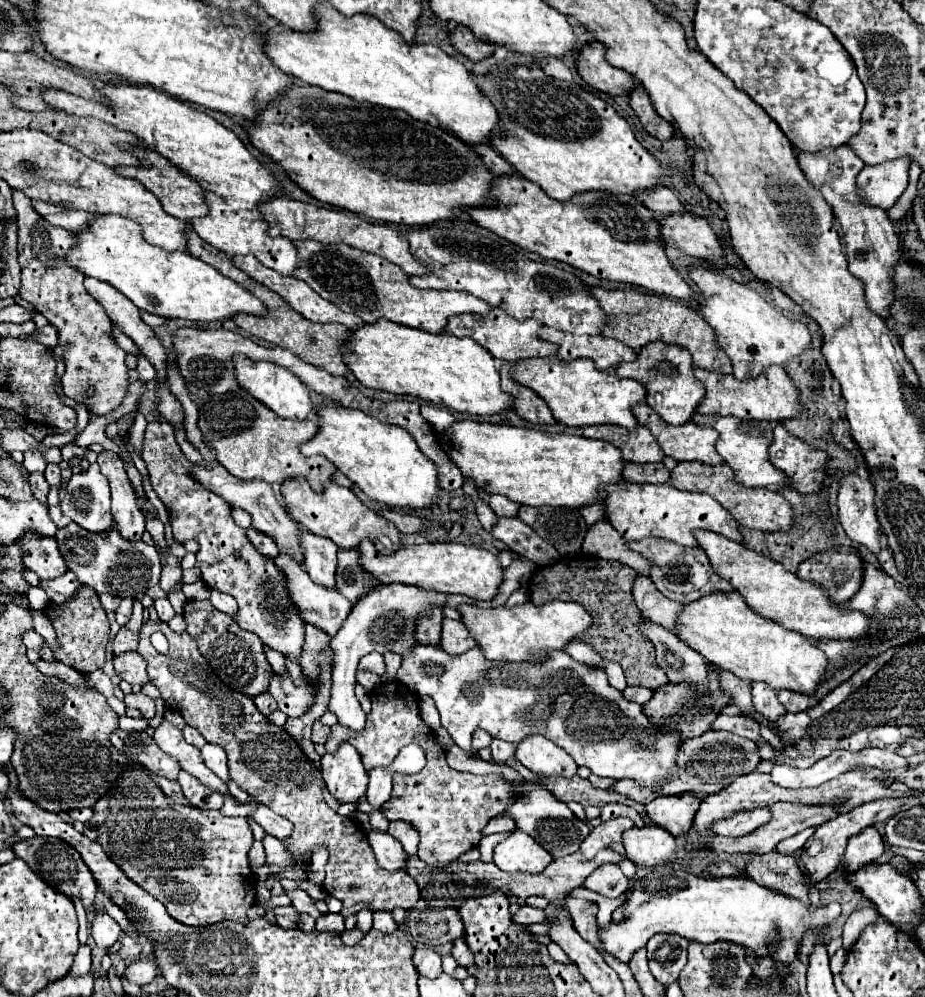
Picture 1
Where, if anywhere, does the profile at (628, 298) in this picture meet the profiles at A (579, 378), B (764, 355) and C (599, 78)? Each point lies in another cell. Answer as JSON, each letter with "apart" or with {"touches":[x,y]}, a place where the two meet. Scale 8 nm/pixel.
{"A":"apart","B":{"touches":[716,338]},"C":"apart"}

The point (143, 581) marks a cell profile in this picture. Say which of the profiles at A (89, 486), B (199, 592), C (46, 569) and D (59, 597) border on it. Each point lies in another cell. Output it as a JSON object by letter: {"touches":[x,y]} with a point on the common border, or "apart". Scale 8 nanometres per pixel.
{"A":{"touches":[90,530]},"B":"apart","C":{"touches":[61,555]},"D":{"touches":[77,577]}}

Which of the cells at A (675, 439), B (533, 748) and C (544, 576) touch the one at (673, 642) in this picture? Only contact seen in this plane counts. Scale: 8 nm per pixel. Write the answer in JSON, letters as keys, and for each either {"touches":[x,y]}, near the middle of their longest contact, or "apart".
{"A":"apart","B":"apart","C":{"touches":[654,650]}}

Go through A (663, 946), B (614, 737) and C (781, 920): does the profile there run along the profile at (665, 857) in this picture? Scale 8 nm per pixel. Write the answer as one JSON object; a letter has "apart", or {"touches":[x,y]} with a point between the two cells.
{"A":"apart","B":"apart","C":{"touches":[654,868]}}

